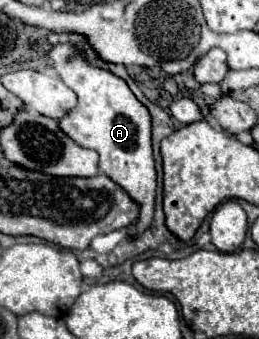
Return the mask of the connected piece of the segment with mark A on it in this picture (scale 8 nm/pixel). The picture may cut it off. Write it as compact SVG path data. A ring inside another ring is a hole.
M54 45L48 51L52 67L58 71L60 79L76 93L78 105L62 117L60 129L76 141L80 147L94 149L100 155L98 171L110 177L116 185L126 189L130 199L140 205L140 215L136 233L144 233L154 217L154 197L156 197L156 169L150 143L150 113L148 109L132 95L128 85L112 75L110 71L88 65L82 57L76 55L72 45Z

